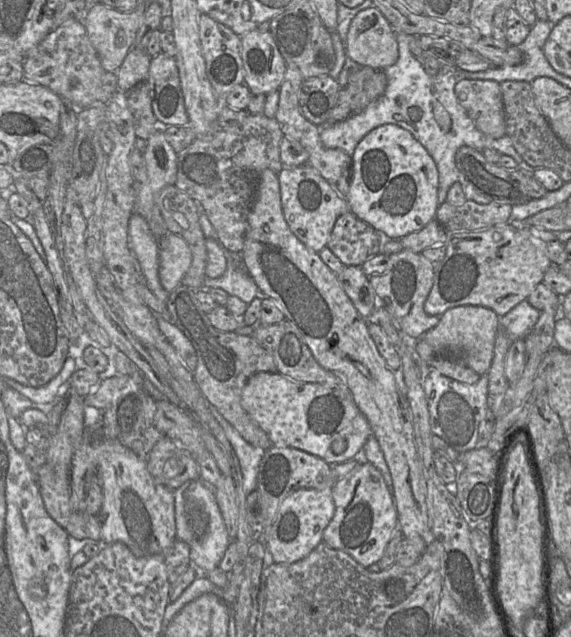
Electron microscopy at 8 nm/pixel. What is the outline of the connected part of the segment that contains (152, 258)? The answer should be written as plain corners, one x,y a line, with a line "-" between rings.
133,213
128,224
128,246
133,252
141,268
144,283
166,306
169,292
166,291
159,279
159,245
158,239
152,234
146,220
137,213

